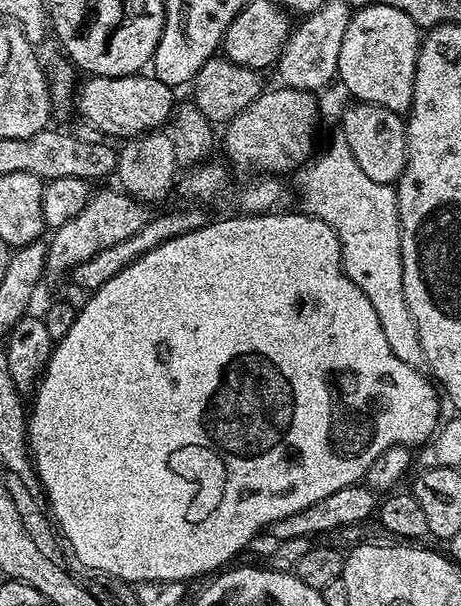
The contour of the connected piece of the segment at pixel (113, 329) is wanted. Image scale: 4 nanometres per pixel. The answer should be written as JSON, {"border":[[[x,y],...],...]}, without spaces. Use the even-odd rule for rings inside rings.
{"border":[[[297,212],[298,214],[278,213],[243,213],[238,216],[242,218],[222,218],[219,222],[210,220],[198,230],[188,232],[184,236],[176,236],[172,240],[160,244],[160,248],[152,248],[152,252],[140,256],[135,262],[128,264],[128,268],[124,268],[124,272],[116,272],[116,276],[112,276],[112,280],[108,280],[108,284],[104,284],[99,290],[93,291],[87,297],[90,299],[83,306],[80,306],[72,328],[68,328],[68,336],[60,339],[51,349],[46,369],[43,370],[42,377],[38,379],[37,387],[32,394],[34,403],[29,403],[28,406],[28,445],[30,457],[34,463],[34,471],[38,473],[38,482],[42,486],[42,493],[46,496],[49,513],[52,515],[69,553],[81,566],[87,566],[87,568],[99,574],[111,574],[113,578],[119,578],[121,582],[131,584],[164,581],[186,584],[190,582],[189,578],[198,578],[201,574],[211,573],[210,575],[213,575],[215,572],[229,567],[233,563],[230,561],[261,530],[263,533],[276,520],[284,520],[284,516],[292,516],[292,512],[306,510],[312,504],[316,504],[316,500],[324,500],[324,496],[332,496],[332,492],[340,492],[340,488],[348,488],[361,483],[367,472],[370,471],[370,465],[385,450],[390,450],[394,446],[421,447],[422,443],[428,441],[434,431],[438,429],[440,425],[440,417],[438,418],[438,398],[440,399],[440,394],[435,383],[425,373],[422,375],[423,371],[419,367],[404,364],[404,360],[399,360],[396,352],[392,352],[387,338],[384,337],[384,328],[380,328],[380,319],[376,316],[376,308],[372,308],[368,296],[364,296],[364,292],[360,292],[360,288],[356,288],[356,284],[352,284],[350,277],[342,271],[342,246],[338,243],[338,237],[334,229],[328,224],[324,224],[324,220],[315,218],[312,214],[305,212]]]}

